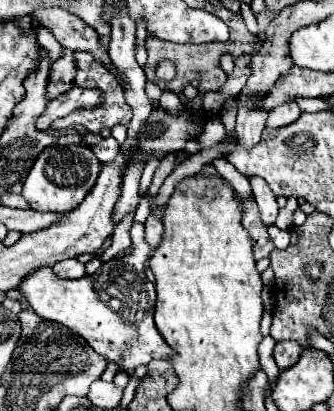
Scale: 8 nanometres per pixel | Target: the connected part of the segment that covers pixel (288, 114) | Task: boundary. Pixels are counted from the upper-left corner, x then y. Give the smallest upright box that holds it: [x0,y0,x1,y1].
[266,102,302,128]

